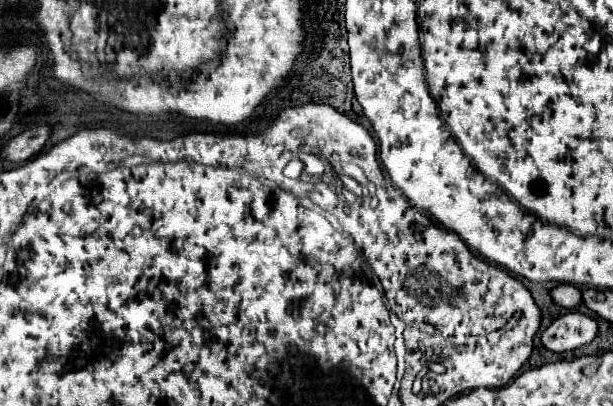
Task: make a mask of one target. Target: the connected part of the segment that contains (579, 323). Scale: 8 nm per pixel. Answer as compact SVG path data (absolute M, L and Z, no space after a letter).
M567 313L555 319L543 333L541 343L553 353L563 353L591 343L597 337L595 319L583 313Z

